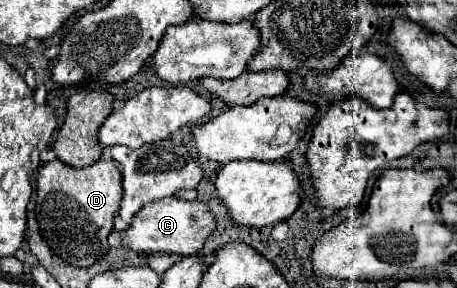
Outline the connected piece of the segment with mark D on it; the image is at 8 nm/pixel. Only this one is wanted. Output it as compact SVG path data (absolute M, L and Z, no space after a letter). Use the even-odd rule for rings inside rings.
M55 159L41 165L37 171L35 213L37 213L41 235L45 243L51 247L51 251L63 261L67 261L69 265L89 267L107 253L107 235L113 229L113 217L117 215L119 201L121 201L121 173L119 173L119 165L111 159L99 159L93 165L83 167L83 169L69 167L61 163L59 159Z

